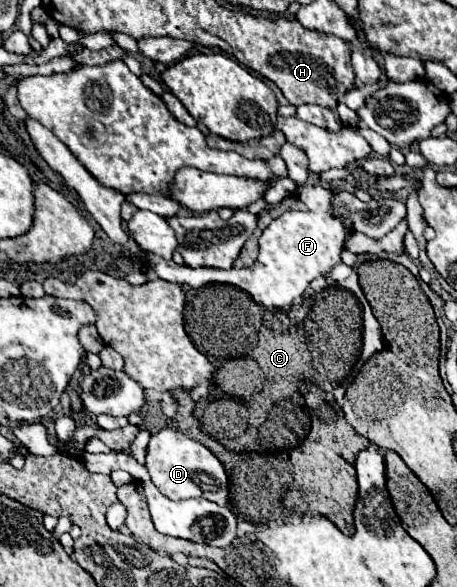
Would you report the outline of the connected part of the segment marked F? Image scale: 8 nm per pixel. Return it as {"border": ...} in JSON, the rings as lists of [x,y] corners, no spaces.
{"border":[[[304,185],[304,187],[298,187],[298,197],[306,203],[308,211],[288,211],[284,215],[280,215],[278,219],[274,219],[262,233],[260,237],[260,253],[258,253],[258,259],[254,261],[252,267],[246,267],[246,269],[190,269],[186,265],[176,265],[174,261],[166,261],[166,259],[158,259],[156,255],[150,255],[150,265],[154,271],[156,277],[164,279],[164,281],[172,281],[172,283],[188,283],[190,287],[202,287],[206,283],[230,283],[230,285],[236,285],[240,289],[244,289],[246,293],[250,293],[250,297],[272,309],[286,309],[290,305],[294,305],[298,299],[302,299],[302,293],[306,289],[310,289],[310,283],[326,273],[330,273],[336,265],[342,263],[342,253],[344,253],[344,245],[346,245],[346,239],[350,237],[352,233],[352,221],[346,219],[346,217],[336,217],[334,215],[334,193],[328,189],[328,187],[322,187],[322,185]]]}

